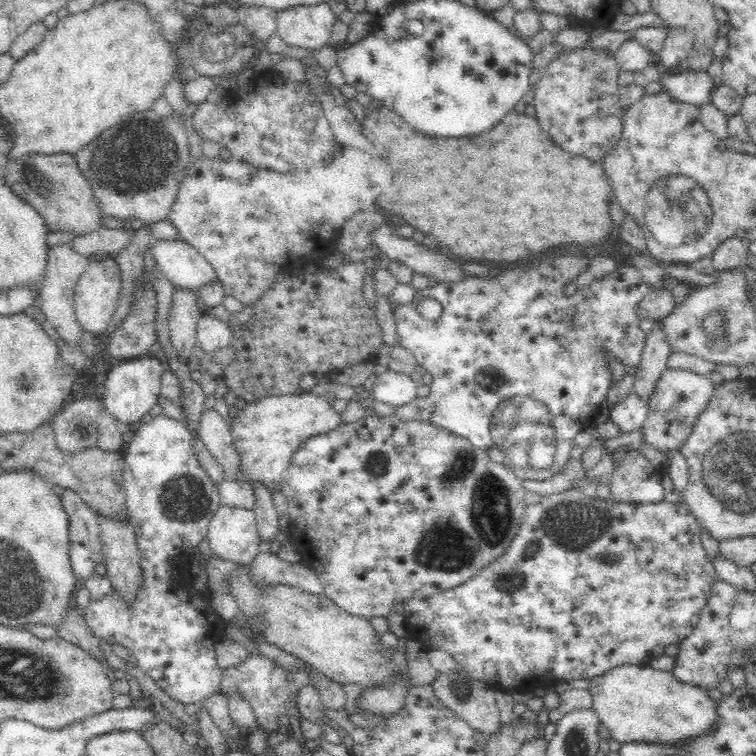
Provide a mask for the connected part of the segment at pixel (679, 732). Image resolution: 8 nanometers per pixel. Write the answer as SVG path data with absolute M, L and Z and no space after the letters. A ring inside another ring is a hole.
M648 664L616 666L606 674L592 678L588 691L592 693L592 709L596 711L599 721L610 729L613 740L621 744L628 742L667 744L668 746L686 744L688 740L696 740L700 736L710 734L720 722L716 702L707 691L691 684L678 682L671 671L652 669Z

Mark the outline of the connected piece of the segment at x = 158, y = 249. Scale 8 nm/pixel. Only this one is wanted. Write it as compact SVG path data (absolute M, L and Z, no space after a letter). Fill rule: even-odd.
M180 239L153 241L152 250L157 266L173 287L197 291L218 279L208 261Z

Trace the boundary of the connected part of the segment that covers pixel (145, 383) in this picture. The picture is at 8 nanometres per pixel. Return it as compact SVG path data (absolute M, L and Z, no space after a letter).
M143 354L139 357L117 360L104 384L103 409L108 411L122 426L138 421L156 405L156 398L161 394L161 376L166 369L161 355L148 357Z

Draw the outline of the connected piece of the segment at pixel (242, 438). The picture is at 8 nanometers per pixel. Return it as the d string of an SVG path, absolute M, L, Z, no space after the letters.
M298 391L247 402L229 424L233 447L239 454L238 468L242 480L262 484L270 494L274 494L276 490L281 490L286 469L299 446L340 424L339 414L330 407L330 396Z

